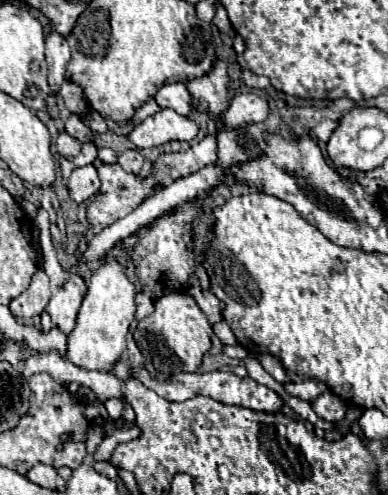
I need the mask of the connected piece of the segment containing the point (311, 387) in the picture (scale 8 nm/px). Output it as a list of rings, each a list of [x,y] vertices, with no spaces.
[[[306,379],[306,381],[302,381],[302,383],[288,383],[288,385],[284,385],[284,389],[286,389],[290,395],[296,395],[296,397],[300,397],[300,399],[304,399],[304,401],[312,401],[312,399],[316,399],[320,393],[324,393],[324,391],[328,389],[328,385],[322,383],[322,381]]]

